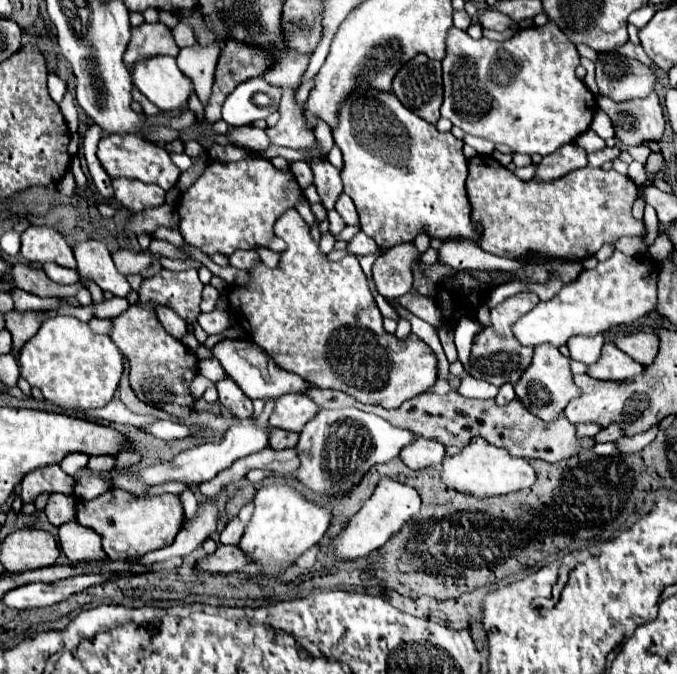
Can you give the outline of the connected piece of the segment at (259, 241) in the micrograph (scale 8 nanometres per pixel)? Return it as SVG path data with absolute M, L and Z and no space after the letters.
M249 159L231 161L231 163L211 161L207 163L203 175L185 191L185 203L183 203L183 195L179 199L179 207L177 207L181 217L179 231L189 245L199 247L207 255L211 253L231 255L237 249L255 249L255 245L267 247L269 239L273 237L273 223L283 211L295 207L299 193L301 189L293 179L293 175L275 169L269 161L249 161Z

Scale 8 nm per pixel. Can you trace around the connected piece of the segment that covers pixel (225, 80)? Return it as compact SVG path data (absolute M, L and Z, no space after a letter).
M227 41L219 55L213 95L205 107L205 119L211 123L219 121L225 97L239 83L251 77L259 77L263 69L267 69L267 53L259 53L259 49L247 49L247 45L235 45L235 41Z

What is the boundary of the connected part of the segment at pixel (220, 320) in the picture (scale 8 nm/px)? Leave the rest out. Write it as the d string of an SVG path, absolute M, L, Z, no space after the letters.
M213 309L211 313L201 313L199 315L199 325L203 327L203 331L207 335L219 335L219 333L227 331L233 325L233 321L231 321L231 315L227 311Z

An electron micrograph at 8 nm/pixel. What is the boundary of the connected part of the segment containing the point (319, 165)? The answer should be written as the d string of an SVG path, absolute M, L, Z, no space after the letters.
M311 157L307 159L315 179L315 187L317 187L317 193L321 197L321 203L325 209L333 209L335 207L335 201L337 197L343 193L343 183L341 183L341 175L339 175L339 169L335 169L327 159L323 157Z

